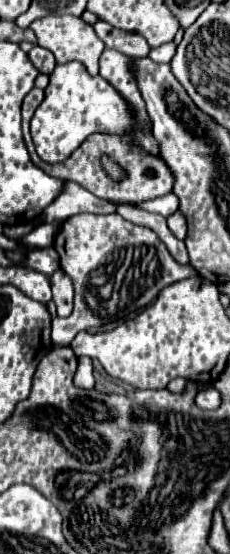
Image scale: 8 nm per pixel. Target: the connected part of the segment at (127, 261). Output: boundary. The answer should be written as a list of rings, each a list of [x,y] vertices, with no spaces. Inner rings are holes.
[[[74,215],[66,219],[64,227],[56,235],[56,251],[60,255],[60,269],[74,283],[74,311],[66,319],[52,319],[54,345],[70,345],[80,331],[86,331],[90,327],[102,327],[116,319],[126,319],[130,313],[150,305],[164,287],[192,275],[190,265],[176,265],[166,245],[158,239],[158,235],[154,235],[152,229],[132,225],[118,215]]]

